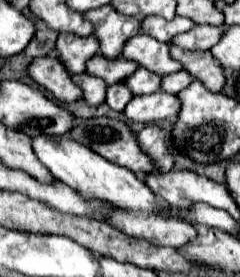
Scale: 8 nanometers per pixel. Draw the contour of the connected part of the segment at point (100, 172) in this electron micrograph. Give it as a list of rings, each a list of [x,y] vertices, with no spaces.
[[[34,135],[32,137],[32,149],[36,157],[46,165],[46,169],[60,179],[62,183],[74,187],[84,197],[96,197],[102,201],[108,201],[116,207],[112,217],[108,219],[110,225],[116,225],[116,229],[130,233],[134,237],[148,237],[148,241],[156,241],[160,245],[174,245],[180,247],[188,243],[192,237],[196,237],[196,229],[188,223],[182,223],[176,217],[162,217],[158,211],[166,209],[168,205],[158,199],[142,179],[136,177],[136,173],[118,167],[110,163],[108,159],[100,157],[92,149],[86,149],[86,145],[68,139],[68,137],[52,137],[52,135]]]

